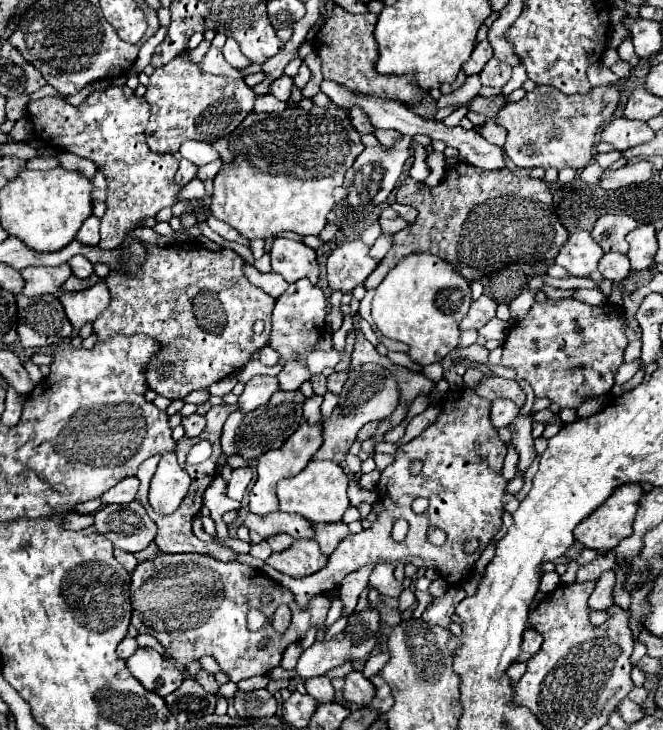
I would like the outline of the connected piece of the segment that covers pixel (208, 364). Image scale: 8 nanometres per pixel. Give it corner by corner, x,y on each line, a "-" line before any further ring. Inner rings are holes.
173,243
173,245
165,245
165,247
157,247
157,245
145,245
147,249
147,259
145,259
145,265
141,267
141,271
133,277
129,275
123,275
119,271
111,271
105,279
107,287
109,287
109,293
111,293
111,301
109,301
109,307
95,319
93,323
93,329
99,337
99,341
105,341
107,337
115,337
119,333
125,333
125,335
135,335
135,333
145,333
149,337
157,337
157,341
163,345
163,349
153,357
153,361
149,363
149,369
147,369
147,383
153,391
157,391
159,395
167,397
167,399
183,399
185,395
189,395
191,391
199,391
199,389
207,389
209,385
221,381
223,377
229,377
233,373
237,373
247,361
249,357
255,353
255,347
263,347
267,341
269,341
269,333
271,333
271,313
273,313
273,305
275,305
275,299
271,295
267,295
263,289
251,285
247,281
247,277
243,275
243,259
233,251
233,249
221,249
221,251
209,251
205,249
201,243
-
261,319
265,321
265,331
261,335
255,335
253,333
253,323

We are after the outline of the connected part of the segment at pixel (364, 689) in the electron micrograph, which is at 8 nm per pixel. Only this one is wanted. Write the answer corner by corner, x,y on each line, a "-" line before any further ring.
353,671
351,675
345,677
345,687
343,695
349,703
355,703
357,707
365,707
375,693
375,685
363,677
361,671

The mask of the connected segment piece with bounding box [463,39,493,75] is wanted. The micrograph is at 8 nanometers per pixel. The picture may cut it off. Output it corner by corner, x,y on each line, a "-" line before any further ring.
485,39
485,41
479,41
469,57
469,61
463,65
463,71
467,75
475,75
475,73
481,73
481,69
485,67
485,63
493,57
493,47
491,43

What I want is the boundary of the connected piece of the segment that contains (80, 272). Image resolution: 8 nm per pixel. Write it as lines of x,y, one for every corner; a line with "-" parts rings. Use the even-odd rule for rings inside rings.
81,255
71,257
71,261
67,261
67,263
69,263
73,275
77,275
77,277
81,277
81,279
85,279
85,277
89,277
89,275
93,273
93,265
91,265
85,257
81,257

